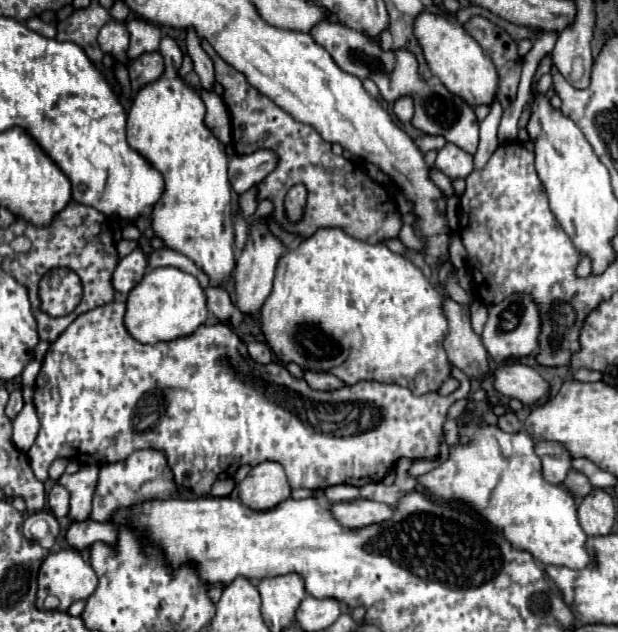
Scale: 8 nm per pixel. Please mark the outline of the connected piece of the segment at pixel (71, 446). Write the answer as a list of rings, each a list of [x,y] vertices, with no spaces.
[[[120,297],[120,301],[112,301],[108,305],[96,307],[88,313],[82,313],[80,317],[76,317],[76,321],[50,345],[44,361],[42,361],[42,369],[36,377],[34,383],[34,405],[40,417],[40,431],[36,437],[36,443],[32,445],[32,449],[28,451],[28,459],[30,459],[30,467],[34,469],[34,475],[40,481],[48,479],[48,467],[54,459],[58,457],[68,457],[72,461],[82,461],[84,465],[102,465],[102,463],[116,463],[126,459],[132,451],[136,449],[160,449],[166,453],[168,457],[168,465],[174,471],[174,479],[180,487],[190,489],[194,495],[208,495],[210,487],[214,481],[222,479],[222,477],[232,477],[236,467],[240,465],[258,465],[262,461],[278,461],[290,481],[292,489],[298,487],[306,487],[306,489],[326,489],[332,485],[340,485],[340,483],[348,483],[348,485],[356,485],[362,487],[364,483],[378,483],[382,481],[392,469],[394,465],[406,457],[412,461],[434,461],[440,453],[440,445],[444,443],[444,423],[448,421],[448,409],[460,401],[468,397],[470,391],[470,381],[468,377],[464,377],[464,373],[460,373],[454,367],[454,377],[460,381],[460,387],[442,397],[438,393],[426,393],[426,395],[412,395],[410,389],[404,389],[400,385],[384,385],[384,383],[370,383],[370,381],[360,381],[356,385],[344,385],[336,391],[316,391],[310,389],[308,383],[304,379],[296,379],[288,373],[288,369],[280,363],[270,363],[270,365],[258,365],[256,361],[250,359],[248,349],[244,345],[244,341],[226,325],[226,323],[218,323],[218,325],[202,325],[196,333],[192,333],[192,337],[180,337],[176,341],[168,341],[168,343],[156,343],[156,345],[142,345],[140,341],[136,341],[124,325],[124,313],[126,313],[126,301]]]

